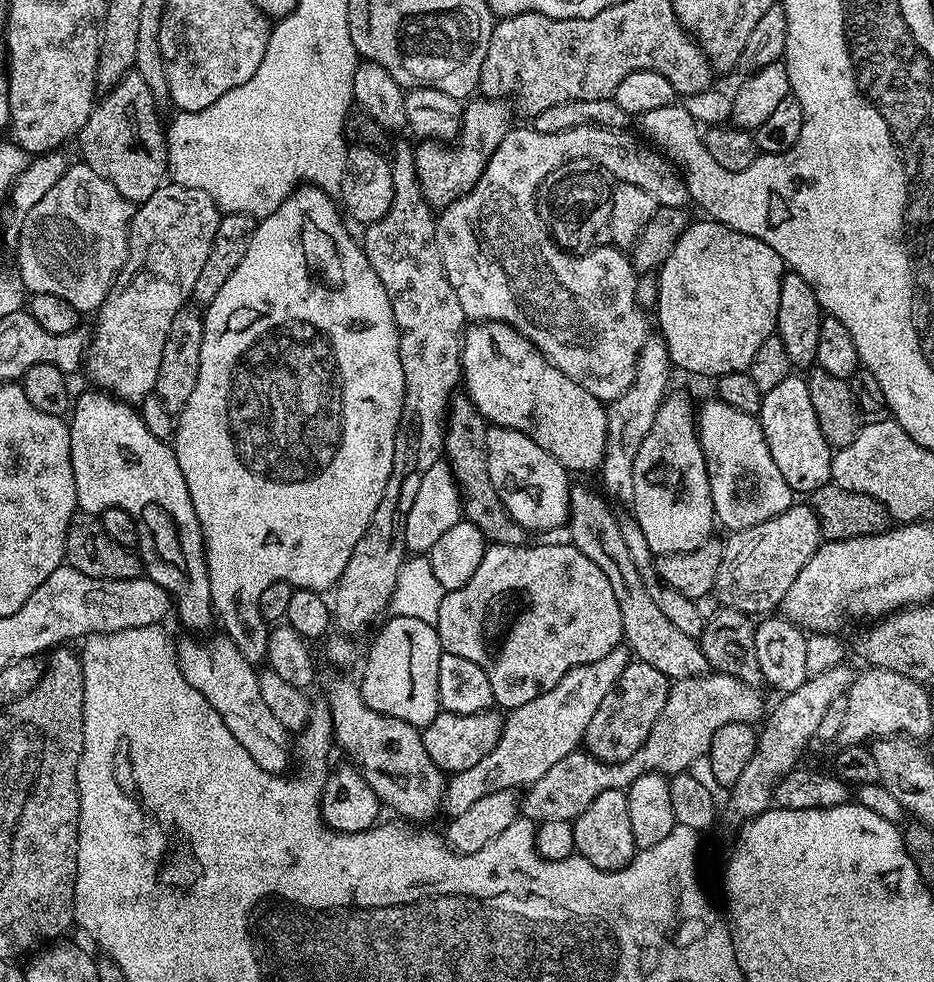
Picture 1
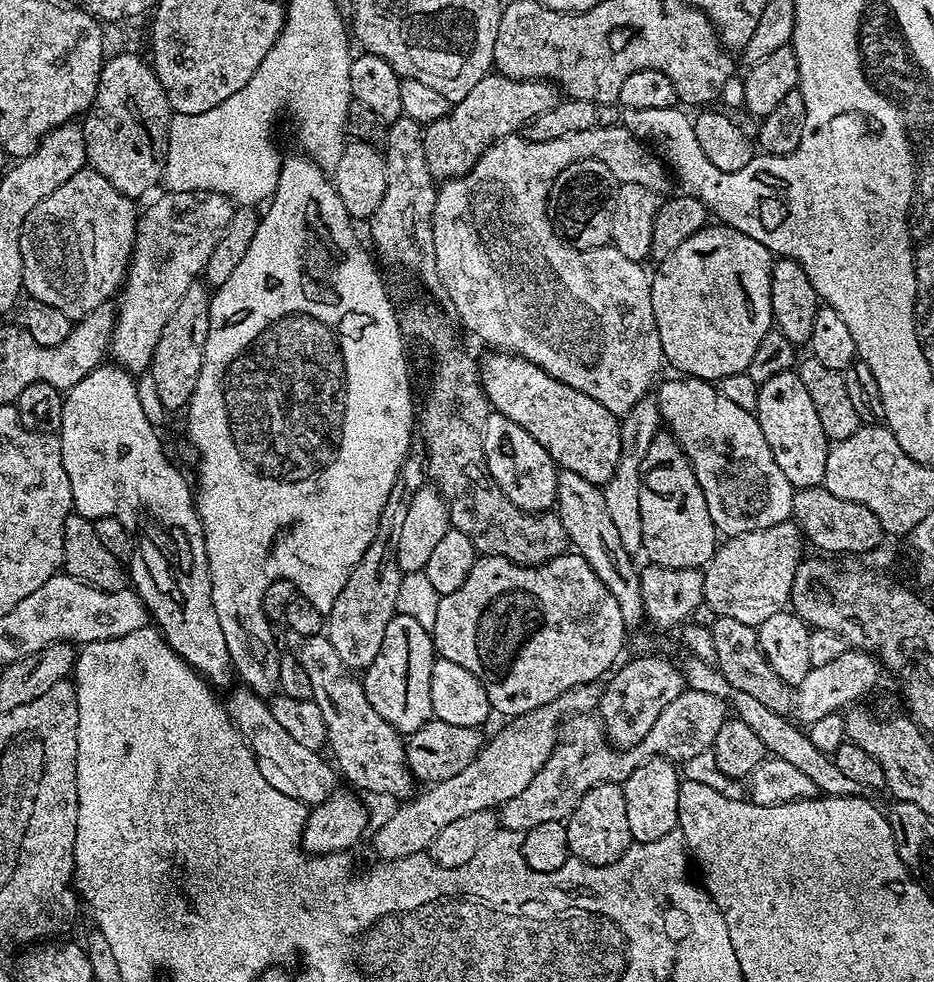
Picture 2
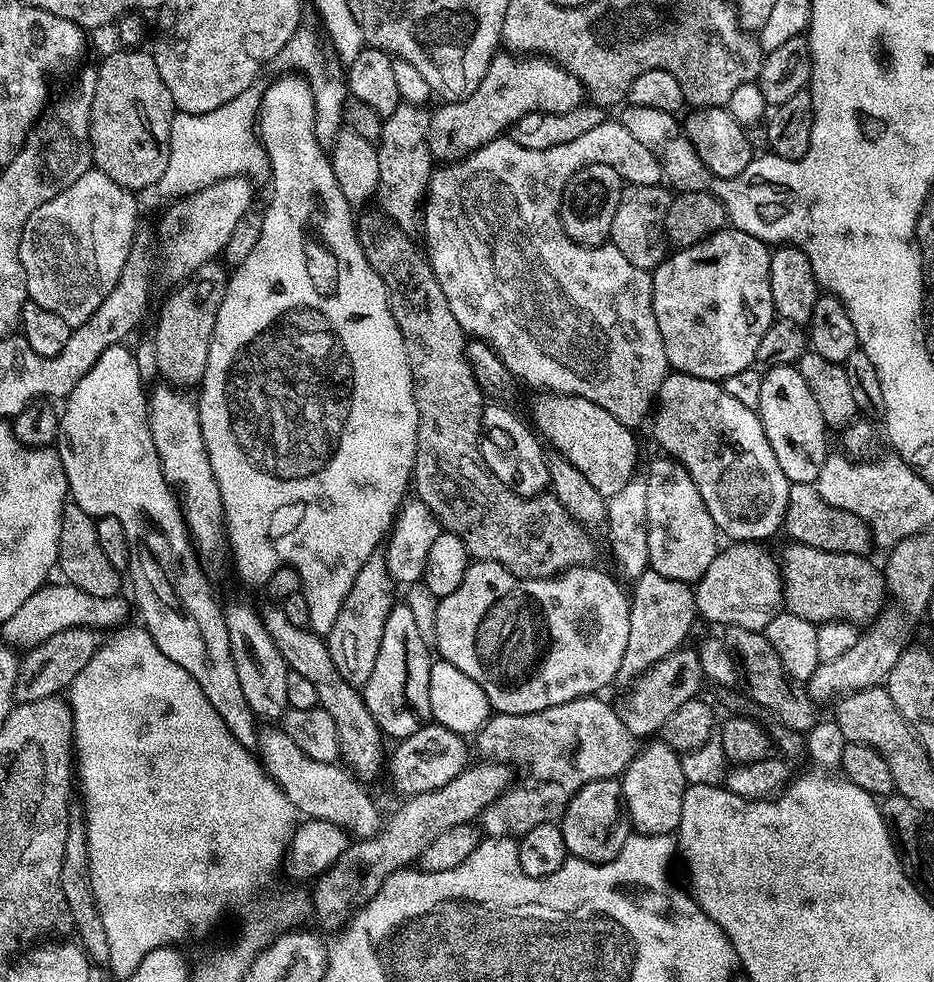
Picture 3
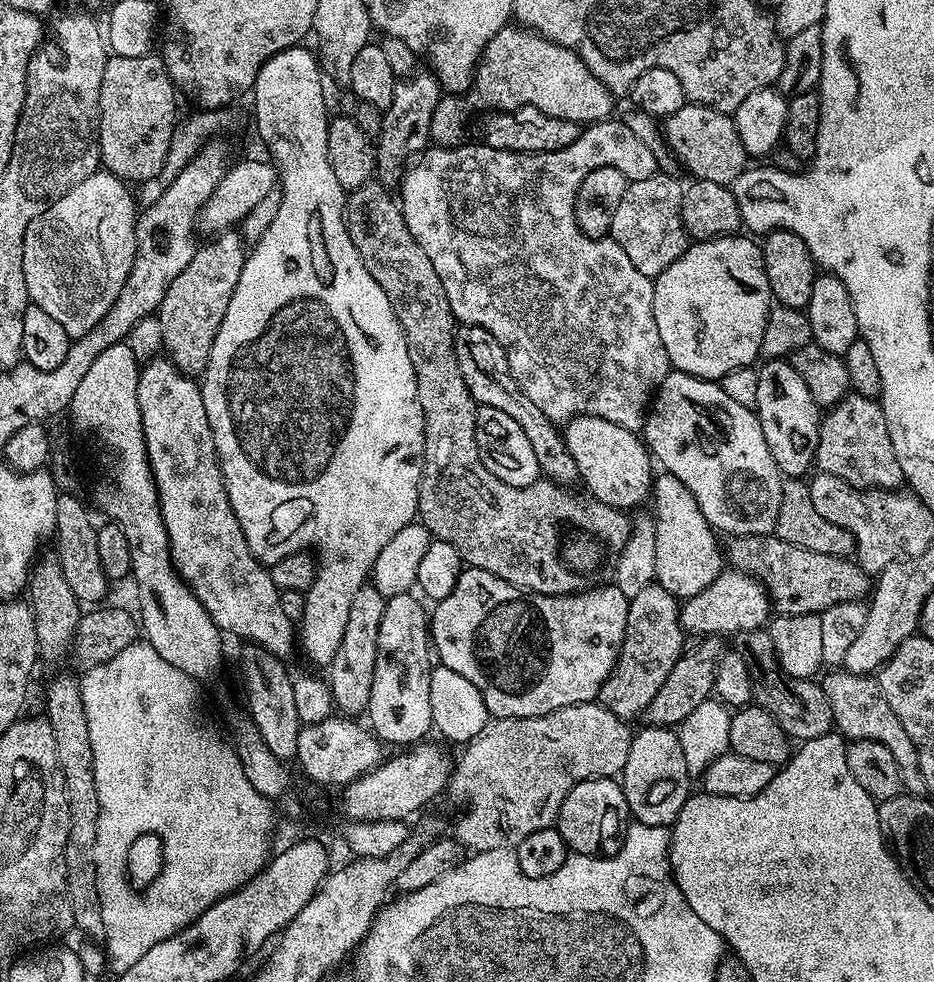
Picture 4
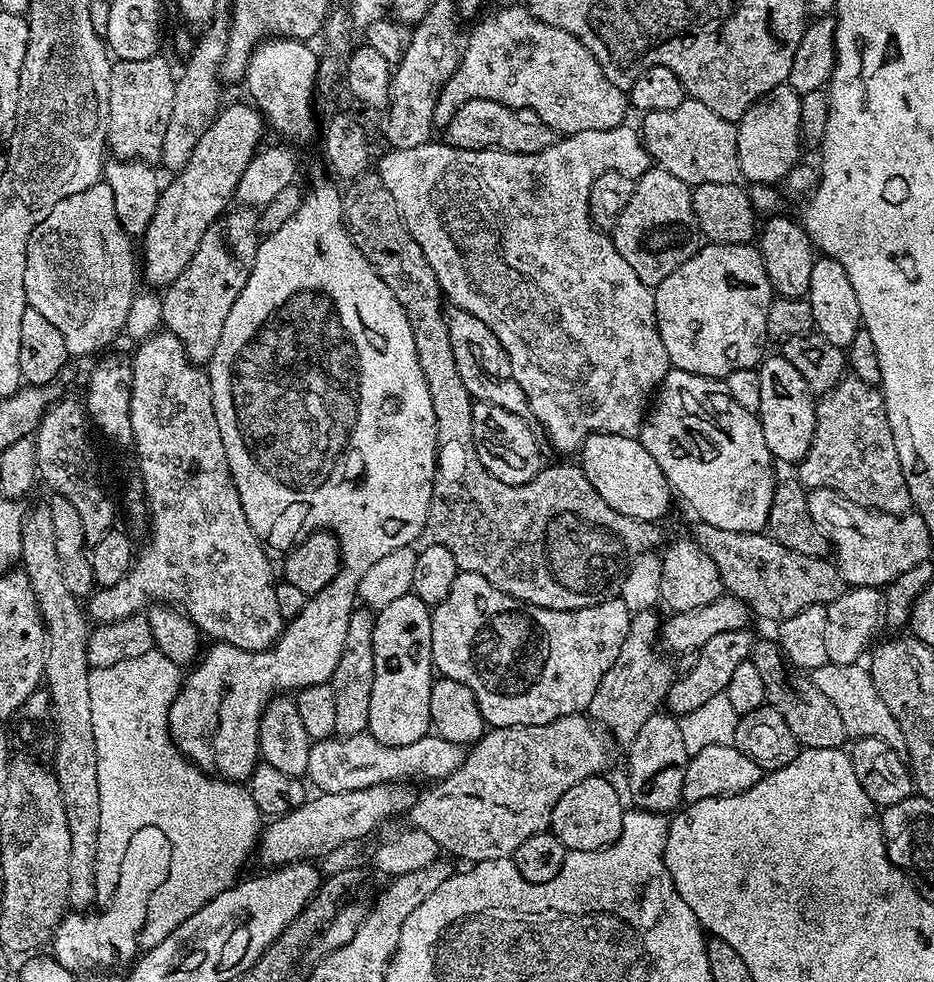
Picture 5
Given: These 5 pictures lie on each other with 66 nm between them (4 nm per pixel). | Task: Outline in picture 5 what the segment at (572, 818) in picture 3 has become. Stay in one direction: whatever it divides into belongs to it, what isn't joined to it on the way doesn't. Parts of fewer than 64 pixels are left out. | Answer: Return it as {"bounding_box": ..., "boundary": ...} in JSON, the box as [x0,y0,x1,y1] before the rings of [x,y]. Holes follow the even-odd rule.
{"bounding_box":[550,775,626,852],"boundary":[[[607,775],[582,778],[570,786],[552,811],[550,831],[562,842],[568,852],[593,852],[610,847],[622,834],[626,805],[620,801],[620,792],[608,781]]]}

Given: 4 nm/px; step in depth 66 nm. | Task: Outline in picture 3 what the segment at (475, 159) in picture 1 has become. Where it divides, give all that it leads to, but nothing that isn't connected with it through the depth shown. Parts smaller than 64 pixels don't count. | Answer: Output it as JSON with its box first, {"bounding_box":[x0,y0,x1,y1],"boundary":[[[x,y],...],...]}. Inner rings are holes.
{"bounding_box":[428,54,585,162],"boundary":[[[497,54],[490,62],[482,82],[478,82],[478,90],[464,100],[454,100],[441,103],[437,112],[433,111],[428,117],[428,141],[430,154],[440,162],[451,162],[461,159],[486,146],[491,140],[503,137],[511,129],[522,114],[531,112],[553,112],[562,114],[566,110],[574,110],[585,103],[584,87],[563,66],[549,60],[547,56],[535,54]]]}

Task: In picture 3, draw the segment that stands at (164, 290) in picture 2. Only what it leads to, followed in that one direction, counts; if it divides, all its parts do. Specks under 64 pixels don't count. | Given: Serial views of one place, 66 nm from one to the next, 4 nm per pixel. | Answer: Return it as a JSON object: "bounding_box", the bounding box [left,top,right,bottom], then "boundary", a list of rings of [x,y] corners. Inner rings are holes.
{"bounding_box":[160,176,253,282],"boundary":[[[231,176],[206,186],[200,192],[181,196],[175,202],[169,203],[172,205],[165,210],[164,217],[160,220],[160,240],[164,243],[164,256],[168,259],[168,276],[172,282],[180,282],[191,277],[198,266],[215,261],[223,253],[226,242],[230,242],[234,226],[242,219],[242,214],[246,214],[246,210],[253,207],[250,181],[248,176]]]}

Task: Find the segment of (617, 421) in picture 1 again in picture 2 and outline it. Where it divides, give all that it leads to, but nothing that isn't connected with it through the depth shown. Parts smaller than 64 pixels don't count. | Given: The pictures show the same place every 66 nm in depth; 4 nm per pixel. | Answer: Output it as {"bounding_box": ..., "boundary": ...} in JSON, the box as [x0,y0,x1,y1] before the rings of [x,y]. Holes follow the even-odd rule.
{"bounding_box":[602,394,661,554],"boundary":[[[652,394],[642,397],[620,420],[620,457],[614,474],[602,485],[610,518],[618,529],[618,539],[622,541],[622,546],[626,546],[626,550],[633,554],[639,553],[644,546],[642,510],[638,506],[642,458],[646,458],[646,450],[650,450],[650,442],[654,442],[656,433],[661,431],[661,428],[659,399]]]}

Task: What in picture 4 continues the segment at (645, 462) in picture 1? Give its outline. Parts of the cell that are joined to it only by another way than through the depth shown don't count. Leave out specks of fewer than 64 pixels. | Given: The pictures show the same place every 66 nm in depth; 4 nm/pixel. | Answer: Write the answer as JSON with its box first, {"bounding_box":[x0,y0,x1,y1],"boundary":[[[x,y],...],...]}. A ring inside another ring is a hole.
{"bounding_box":[650,471,722,602],"boundary":[[[661,471],[655,477],[650,500],[656,503],[655,583],[670,590],[670,594],[674,594],[681,602],[694,594],[702,594],[702,590],[706,590],[706,586],[710,586],[710,582],[714,582],[714,578],[718,578],[722,571],[722,544],[715,540],[717,537],[712,525],[702,514],[694,494],[690,494],[690,490],[686,490],[678,478],[666,471]]]}

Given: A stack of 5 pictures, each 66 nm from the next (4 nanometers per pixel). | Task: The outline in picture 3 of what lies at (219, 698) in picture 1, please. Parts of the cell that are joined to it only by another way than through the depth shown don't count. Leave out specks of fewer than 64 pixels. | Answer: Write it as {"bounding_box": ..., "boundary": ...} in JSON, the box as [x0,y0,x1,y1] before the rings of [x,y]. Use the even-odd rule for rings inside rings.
{"bounding_box":[258,726,382,838],"boundary":[[[278,726],[259,729],[258,754],[262,768],[284,792],[301,817],[310,820],[329,820],[356,838],[371,838],[382,828],[376,804],[368,797],[361,781],[355,779],[347,767],[337,763],[314,762]]]}

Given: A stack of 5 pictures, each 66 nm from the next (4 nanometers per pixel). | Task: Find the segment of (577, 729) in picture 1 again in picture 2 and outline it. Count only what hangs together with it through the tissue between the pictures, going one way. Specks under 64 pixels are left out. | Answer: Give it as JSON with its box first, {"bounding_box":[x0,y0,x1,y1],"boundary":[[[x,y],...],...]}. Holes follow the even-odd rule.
{"bounding_box":[372,683,599,861],"boundary":[[[599,683],[583,684],[566,690],[554,702],[546,706],[538,706],[538,710],[530,710],[521,716],[511,717],[508,724],[492,741],[481,747],[480,753],[462,770],[462,774],[454,774],[454,778],[446,778],[441,784],[425,787],[424,793],[413,795],[380,829],[372,840],[372,848],[381,861],[397,860],[413,856],[431,849],[434,838],[438,838],[443,828],[450,826],[458,818],[466,818],[475,812],[486,812],[499,809],[510,798],[518,798],[530,782],[534,782],[534,774],[546,766],[552,751],[558,743],[558,733],[569,716],[588,714],[599,705]]]}

